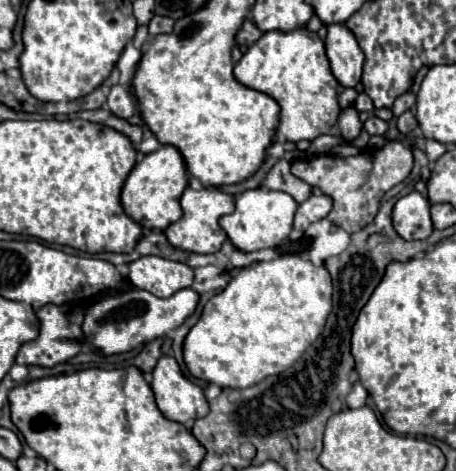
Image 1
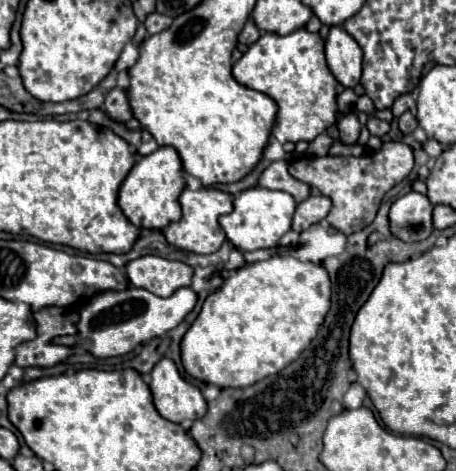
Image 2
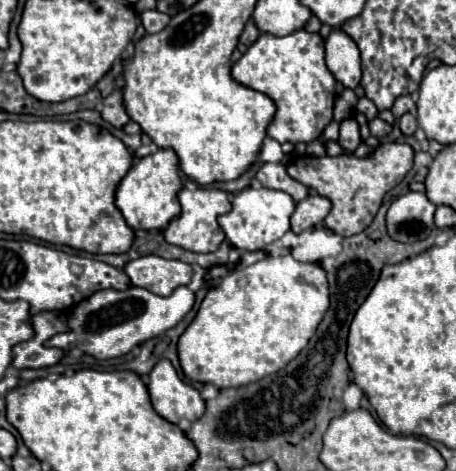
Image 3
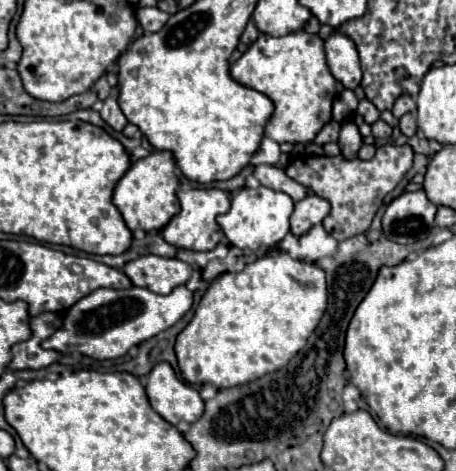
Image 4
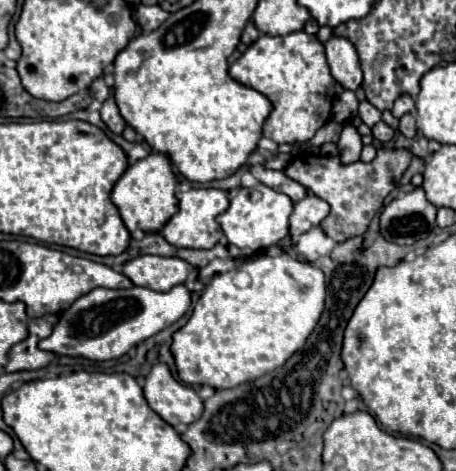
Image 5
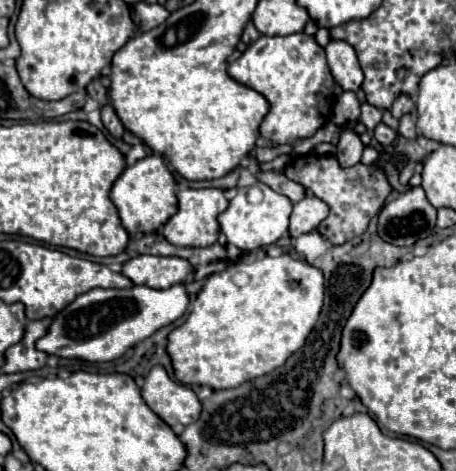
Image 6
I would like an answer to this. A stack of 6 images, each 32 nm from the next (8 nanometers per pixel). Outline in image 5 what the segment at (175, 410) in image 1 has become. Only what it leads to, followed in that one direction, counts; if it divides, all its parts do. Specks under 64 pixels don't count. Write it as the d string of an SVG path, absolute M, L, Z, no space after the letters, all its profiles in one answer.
M156 364L146 376L144 396L150 408L168 424L192 424L202 416L204 404L200 396L188 386L178 382L166 364Z

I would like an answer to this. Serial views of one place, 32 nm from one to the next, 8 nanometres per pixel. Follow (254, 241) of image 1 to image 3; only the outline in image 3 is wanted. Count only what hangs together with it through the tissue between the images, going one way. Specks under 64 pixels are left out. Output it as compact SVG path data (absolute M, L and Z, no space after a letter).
M246 188L232 198L232 210L228 214L218 216L218 224L222 226L226 238L240 250L264 250L278 238L282 238L290 230L290 216L296 208L296 202L290 194L270 190L270 188Z

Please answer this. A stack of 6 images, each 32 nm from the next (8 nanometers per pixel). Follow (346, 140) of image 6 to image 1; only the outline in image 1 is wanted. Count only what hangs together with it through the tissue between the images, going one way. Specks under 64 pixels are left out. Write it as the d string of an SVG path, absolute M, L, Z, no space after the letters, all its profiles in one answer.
M348 106L340 112L340 118L338 118L338 128L342 132L342 138L344 140L354 140L360 130L362 130L362 122L360 122L360 116L356 112L354 106Z

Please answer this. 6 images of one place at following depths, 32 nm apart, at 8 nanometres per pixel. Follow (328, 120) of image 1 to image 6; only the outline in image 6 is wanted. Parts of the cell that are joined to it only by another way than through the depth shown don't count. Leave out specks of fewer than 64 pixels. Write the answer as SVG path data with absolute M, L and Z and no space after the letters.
M304 32L288 34L288 36L260 36L256 42L248 46L248 50L238 60L234 60L228 66L228 74L240 84L250 86L252 90L260 92L270 102L270 112L266 114L260 126L260 134L272 140L274 144L292 144L294 140L310 138L330 118L330 108L332 108L330 104L334 100L334 94L326 86L336 86L336 82L326 64L324 48L316 42L314 36L308 36Z

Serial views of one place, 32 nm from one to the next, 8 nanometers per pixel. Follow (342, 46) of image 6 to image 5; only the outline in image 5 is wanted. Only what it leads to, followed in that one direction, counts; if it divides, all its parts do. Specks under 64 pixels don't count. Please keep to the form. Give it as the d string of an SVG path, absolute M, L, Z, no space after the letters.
M332 36L324 46L326 46L326 58L332 76L346 90L356 90L362 84L362 70L354 44L348 38Z

